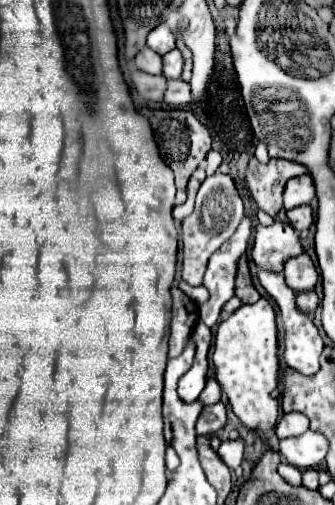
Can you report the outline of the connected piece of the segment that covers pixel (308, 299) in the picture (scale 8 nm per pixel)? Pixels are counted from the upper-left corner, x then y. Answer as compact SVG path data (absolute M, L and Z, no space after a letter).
M305 291L305 293L297 293L297 307L303 311L303 313L313 313L317 309L317 303L319 303L319 297L315 291Z

